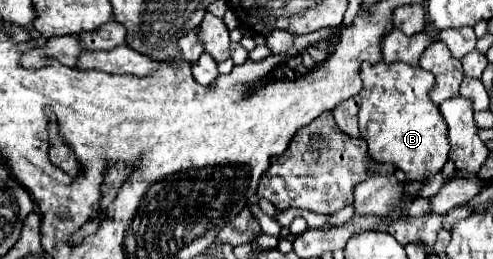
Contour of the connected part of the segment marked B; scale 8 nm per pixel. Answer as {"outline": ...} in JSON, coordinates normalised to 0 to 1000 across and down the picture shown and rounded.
{"outline":[[[761,243],[732,259],[736,344],[728,421],[728,506],[744,552],[753,614],[793,629],[813,653],[826,691],[854,699],[866,676],[895,660],[911,606],[907,483],[890,436],[890,413],[870,375],[882,297],[854,259],[826,243]]]}

